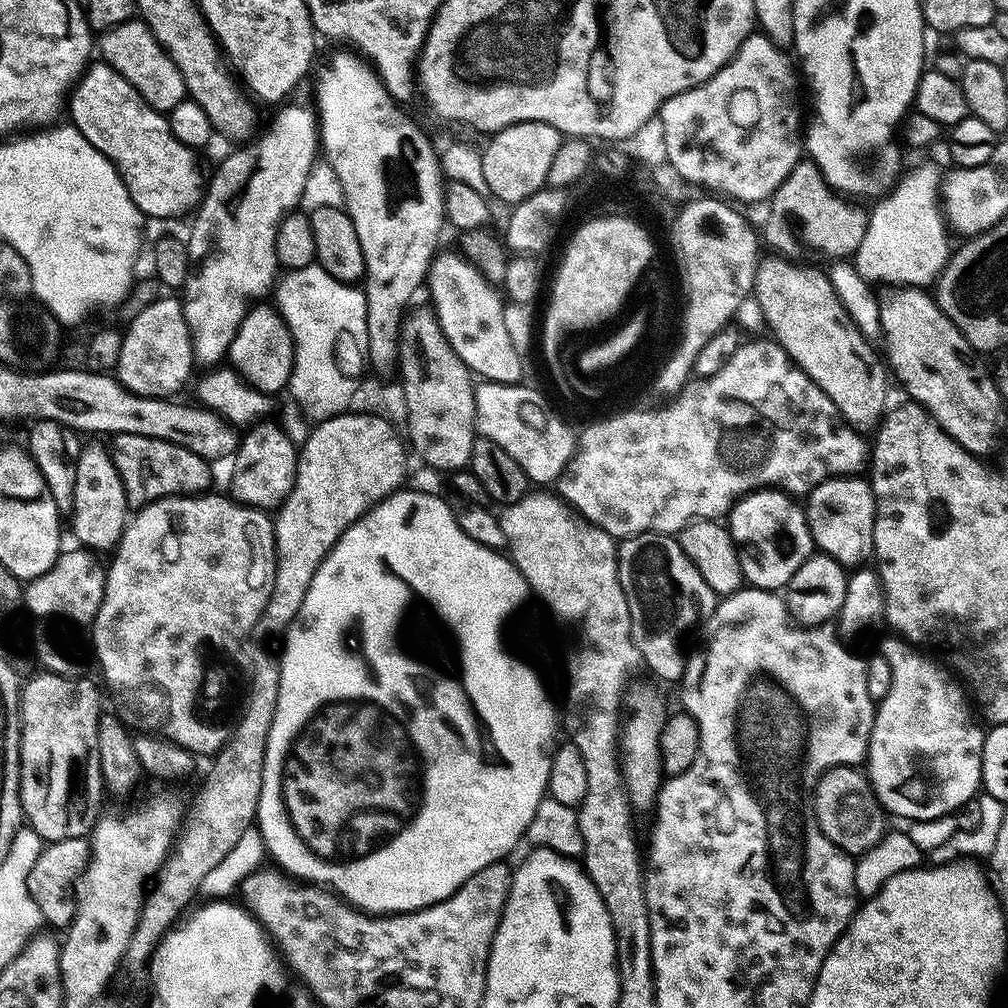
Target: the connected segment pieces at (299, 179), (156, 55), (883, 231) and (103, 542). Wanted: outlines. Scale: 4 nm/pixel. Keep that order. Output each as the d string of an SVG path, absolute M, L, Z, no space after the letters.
M285 103L283 106L280 106L280 107L285 106L285 108L277 107L275 109L275 111L277 110L276 117L274 117L273 120L269 122L268 129L266 129L264 133L262 133L263 131L261 131L259 133L259 135L257 135L255 138L249 139L247 141L247 143L245 143L245 144L249 143L248 145L245 146L245 148L234 149L233 152L230 153L229 156L226 157L225 160L222 161L221 164L217 166L216 173L213 174L212 180L211 180L211 176L210 176L210 179L207 181L206 191L205 191L198 207L195 209L194 215L191 217L191 219L193 218L193 220L192 220L192 233L190 233L189 236L186 236L186 243L188 246L188 253L190 254L190 266L192 267L192 269L190 269L190 271L188 271L188 277L186 278L186 282L184 283L184 287L182 289L182 303L184 305L184 317L186 318L186 322L188 323L188 329L190 330L190 334L192 335L192 355L193 355L193 357L195 357L195 359L197 361L199 361L199 363L201 360L202 363L208 364L208 365L204 365L204 366L219 365L221 363L221 361L223 361L225 359L225 357L227 357L228 347L230 346L230 342L234 342L234 334L238 334L238 326L242 326L242 318L244 317L244 315L246 315L248 313L250 305L253 302L259 301L261 298L267 297L267 296L264 296L267 294L267 292L269 295L269 293L271 293L273 291L274 285L277 283L277 280L278 280L278 265L276 263L276 251L274 250L274 242L276 241L276 235L278 234L278 226L280 225L281 220L283 220L284 217L287 216L289 212L293 211L293 209L295 209L297 207L297 205L299 205L296 203L298 203L299 200L303 198L304 191L306 191L308 188L308 175L310 175L312 172L312 163L315 162L316 152L317 152L317 156L318 156L318 149L321 147L320 130L318 127L317 113L315 111L313 111L313 109L311 107L309 107L310 109L308 109L307 106L304 104L288 104L288 105L287 104L288 103Z
M139 18L124 20L118 26L101 31L98 36L98 52L101 52L103 63L109 64L142 98L155 112L170 113L178 102L186 99L188 91L186 82L182 82L182 74L178 66L166 54L166 50L154 38L150 26L146 26L144 21Z
M923 162L913 172L905 171L887 196L875 201L868 212L866 234L858 246L854 265L872 286L928 286L948 263L949 225L942 207L942 169Z
M85 443L76 459L74 474L74 500L70 509L72 532L77 545L97 553L115 549L120 543L120 535L128 527L130 509L122 478L112 461L112 453L100 444Z

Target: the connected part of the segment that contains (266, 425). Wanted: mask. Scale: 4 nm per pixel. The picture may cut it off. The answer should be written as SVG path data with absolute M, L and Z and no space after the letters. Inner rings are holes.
M257 421L245 431L245 436L243 433L232 458L236 470L228 489L233 500L261 510L282 504L296 477L297 445L276 423L270 421Z

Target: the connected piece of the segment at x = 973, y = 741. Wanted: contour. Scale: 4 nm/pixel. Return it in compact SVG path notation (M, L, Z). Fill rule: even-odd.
M888 634L881 642L878 652L886 658L886 662L890 662L892 681L890 694L886 694L886 698L879 701L876 721L868 743L866 775L872 781L872 789L884 805L885 813L893 817L901 816L904 822L936 819L948 813L955 813L956 809L981 791L985 729L976 725L977 717L974 715L973 705L961 681L943 663L935 664L930 657L920 653L923 651L919 647L896 634Z

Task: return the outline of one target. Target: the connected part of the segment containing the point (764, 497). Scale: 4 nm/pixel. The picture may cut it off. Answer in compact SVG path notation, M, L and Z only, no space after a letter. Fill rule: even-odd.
M773 487L740 497L726 516L726 527L740 555L745 581L753 588L783 589L794 578L798 566L813 555L814 545L804 517L804 508L789 493Z

